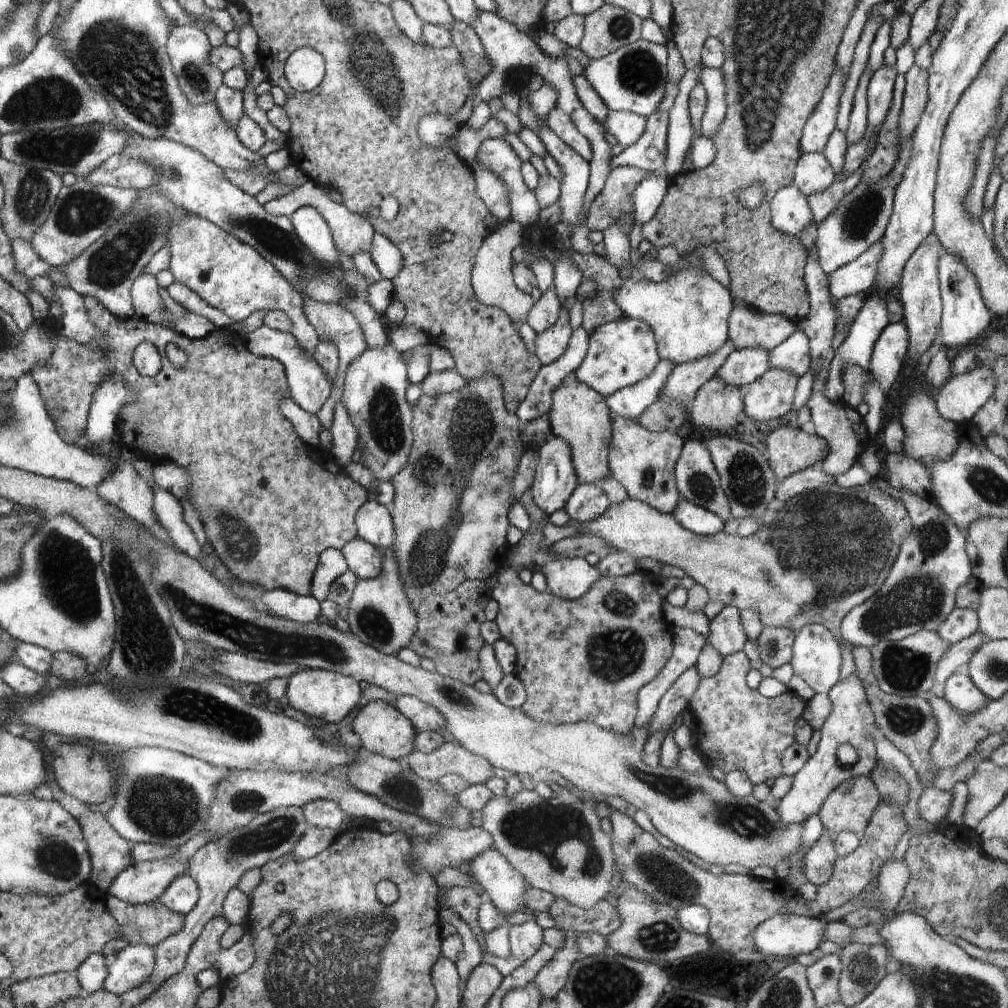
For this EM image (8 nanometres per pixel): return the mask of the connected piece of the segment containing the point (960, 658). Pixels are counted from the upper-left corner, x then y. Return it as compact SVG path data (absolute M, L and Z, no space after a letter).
M978 631L972 636L954 643L938 663L937 681L930 692L934 696L944 699L943 692L946 679L951 674L956 673L960 666L969 664L969 660L975 655L975 652L988 640L990 639L982 631Z

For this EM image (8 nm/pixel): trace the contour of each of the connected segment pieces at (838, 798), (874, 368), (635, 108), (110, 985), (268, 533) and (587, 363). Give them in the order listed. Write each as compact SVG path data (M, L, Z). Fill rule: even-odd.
M854 777L841 782L827 797L818 811L823 828L834 834L850 831L859 838L881 801L879 790L868 777Z
M903 320L888 324L875 342L869 372L885 395L894 390L893 386L904 370L908 343L907 324Z
M640 38L616 52L592 59L583 75L610 111L634 113L648 118L659 110L668 82L667 50Z
M143 944L127 946L115 956L115 959L114 964L107 968L109 973L104 979L102 989L108 989L111 993L117 995L136 989L145 983L155 969L154 949Z
M89 296L83 297L87 315L90 320L103 332L103 339L109 342L106 349L101 349L96 343L91 345L81 345L80 343L68 340L60 335L56 330L52 332L56 341L56 348L51 354L49 361L43 367L31 372L34 382L38 385L41 397L43 398L45 408L48 410L52 420L55 422L56 432L66 444L73 442L85 432L89 406L92 400L92 395L96 387L101 383L102 376L106 373L118 373L128 383L132 390L137 394L137 399L132 404L124 405L118 413L116 428L120 433L120 448L126 447L131 452L139 457L144 457L152 464L164 459L175 462L184 468L187 468L191 478L191 497L193 505L200 513L204 532L202 537L208 540L209 544L222 564L236 578L243 580L244 583L255 583L262 585L264 589L284 589L289 590L297 595L308 596L311 594L312 576L318 564L318 558L324 550L328 548L341 548L351 540L357 537L357 526L355 523L355 514L357 510L368 500L370 500L369 492L362 488L354 479L351 479L346 471L338 464L336 458L332 458L332 454L328 451L315 449L308 446L298 435L294 425L281 413L279 404L282 399L289 396L289 386L285 375L284 365L275 358L261 357L255 355L248 350L246 338L238 334L232 328L216 329L214 328L210 334L199 339L189 339L181 334L175 333L165 326L155 325L146 322L143 318L134 315L132 318L121 319L115 314L112 314L103 304L100 304L96 298ZM143 342L151 342L159 350L161 356L161 369L156 376L142 376L134 366L133 354L136 347ZM168 343L174 343L179 346L187 355L188 362L183 369L177 369L168 360L165 353L165 346Z
M624 316L620 321L610 321L599 326L589 336L588 352L582 364L578 367L578 370L575 370L573 373L582 384L589 386L606 398L612 396L612 394L621 388L636 384L648 378L660 361L661 358L658 354L657 342L655 341L652 328L644 321Z

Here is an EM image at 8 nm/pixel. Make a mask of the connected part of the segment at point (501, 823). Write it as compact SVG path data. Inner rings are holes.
M522 789L514 797L508 798L506 795L491 799L482 810L482 828L494 839L495 849L504 855L504 858L526 879L529 887L539 889L552 894L554 897L562 898L568 903L582 909L594 908L600 900L607 899L610 891L612 875L615 873L615 854L611 845L610 837L604 833L600 827L600 819L595 813L595 808L582 799L577 798L570 790L560 789L550 798L542 798L535 790Z

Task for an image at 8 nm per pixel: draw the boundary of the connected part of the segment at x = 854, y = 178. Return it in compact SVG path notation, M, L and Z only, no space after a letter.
M866 159L862 162L856 172L853 172L844 181L836 181L828 190L819 192L819 194L810 194L806 197L810 211L812 211L813 220L819 224L836 210L840 201L849 194L861 181L861 175L866 166Z

